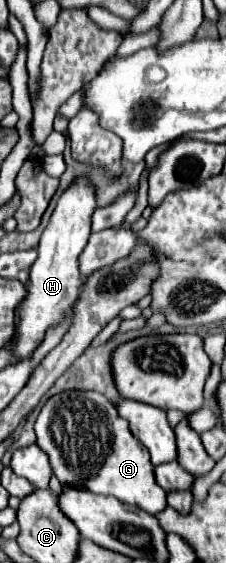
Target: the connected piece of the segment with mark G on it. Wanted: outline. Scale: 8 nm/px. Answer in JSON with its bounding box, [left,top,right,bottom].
[35,390,167,514]

